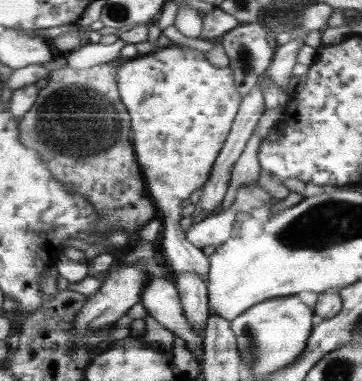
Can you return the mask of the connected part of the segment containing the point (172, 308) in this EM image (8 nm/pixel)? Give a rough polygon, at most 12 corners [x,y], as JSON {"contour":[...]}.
{"contour":[[149,276],[142,292],[148,314],[200,362],[203,338],[193,329],[178,288]]}

